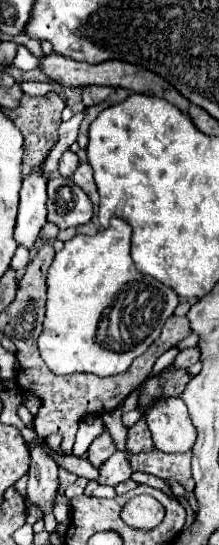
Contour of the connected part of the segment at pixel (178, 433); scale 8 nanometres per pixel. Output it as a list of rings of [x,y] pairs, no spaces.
[[[181,398],[157,400],[145,410],[145,420],[155,448],[163,452],[187,452],[193,448],[197,432]]]

